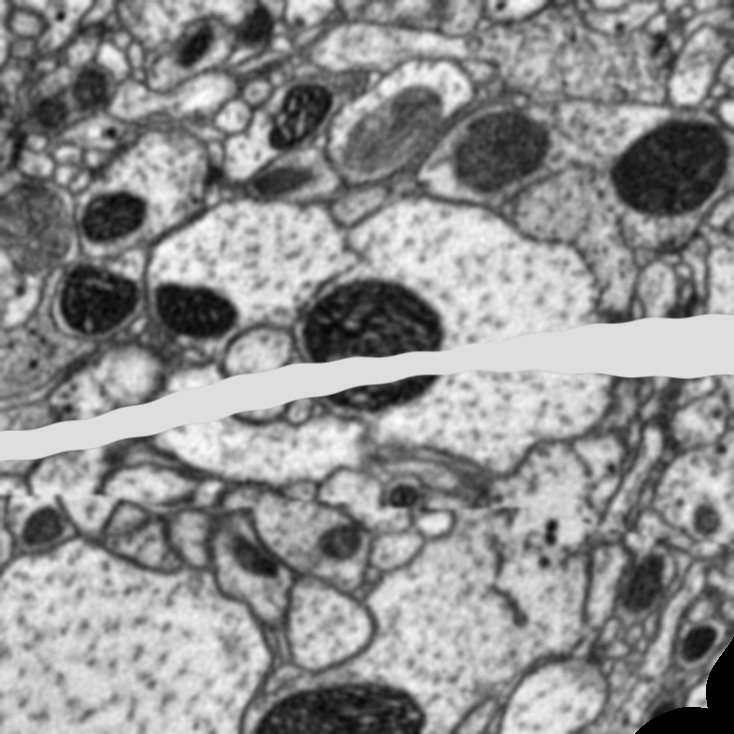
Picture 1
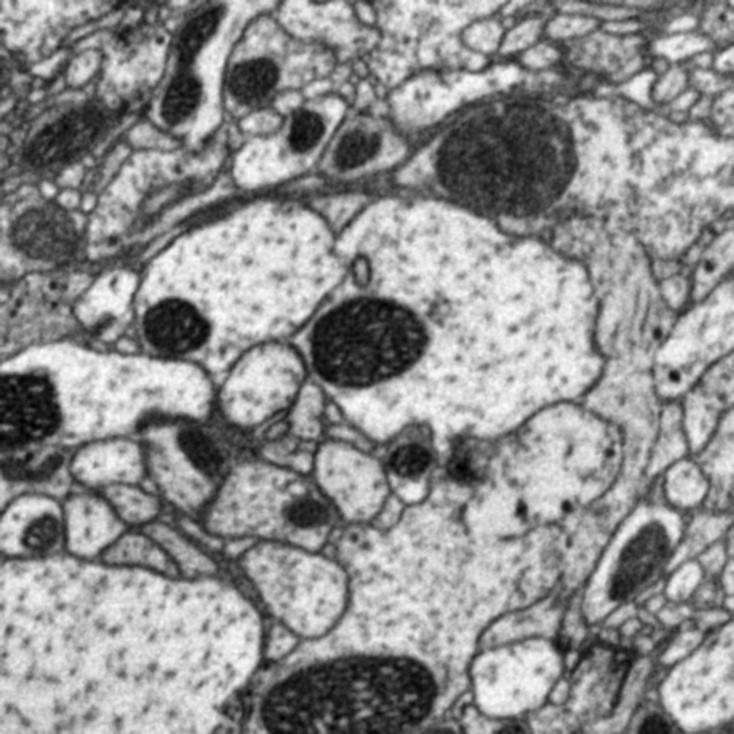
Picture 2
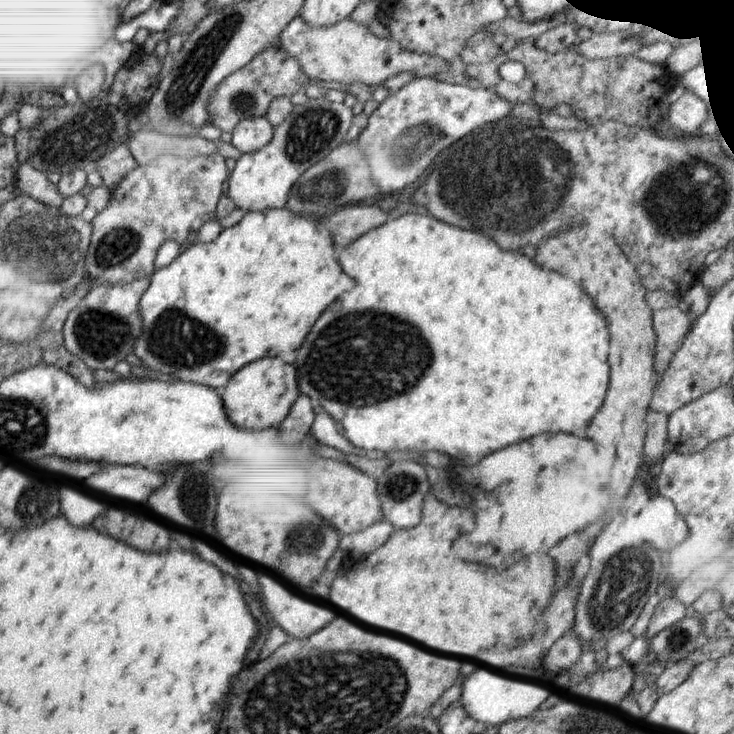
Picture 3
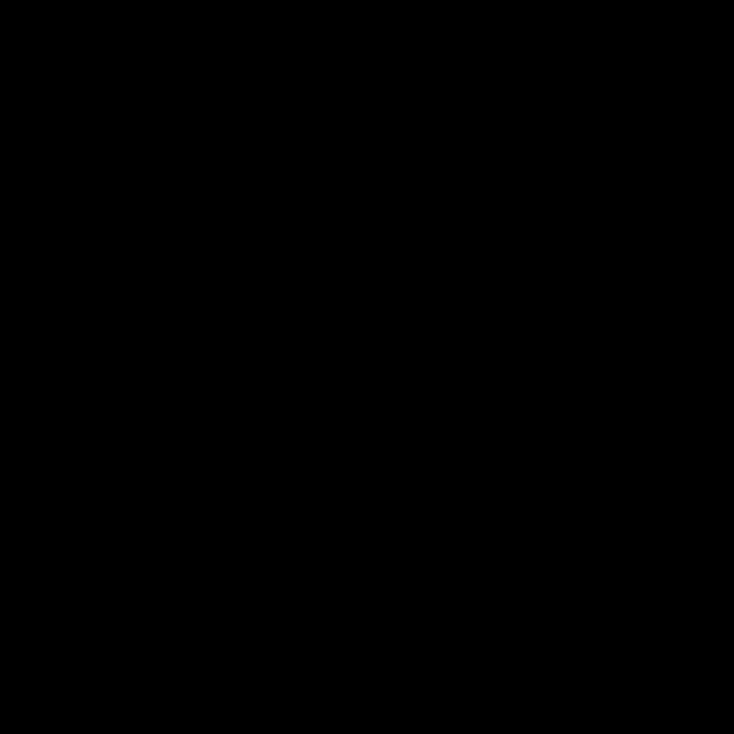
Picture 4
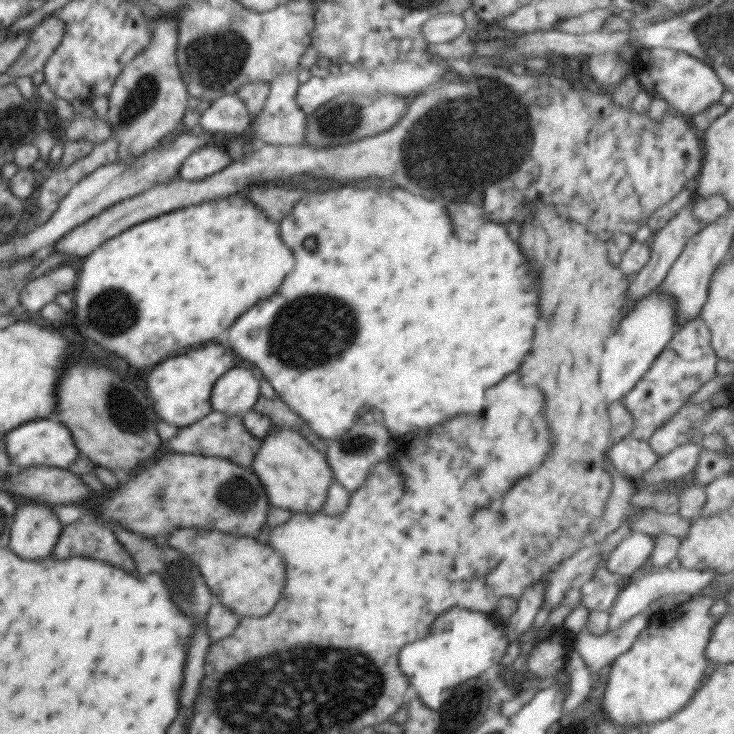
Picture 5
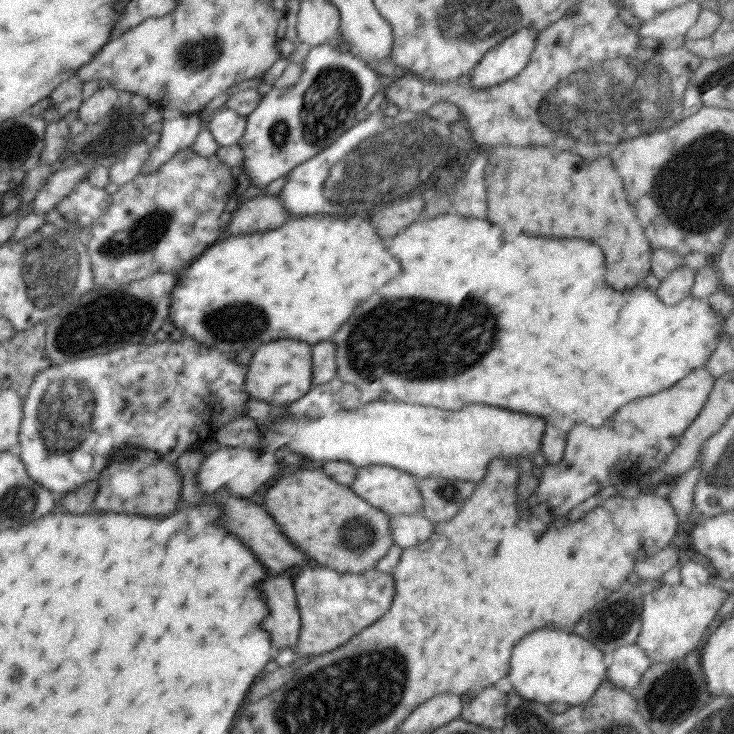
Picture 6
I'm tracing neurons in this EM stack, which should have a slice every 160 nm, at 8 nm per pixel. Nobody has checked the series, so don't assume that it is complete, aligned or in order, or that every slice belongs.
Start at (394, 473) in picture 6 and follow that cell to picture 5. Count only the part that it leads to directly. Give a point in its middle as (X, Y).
(296, 477)

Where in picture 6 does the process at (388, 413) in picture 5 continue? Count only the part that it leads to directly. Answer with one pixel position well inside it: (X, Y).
(507, 319)

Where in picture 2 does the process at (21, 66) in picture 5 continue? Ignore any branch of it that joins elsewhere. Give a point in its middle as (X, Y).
(81, 69)

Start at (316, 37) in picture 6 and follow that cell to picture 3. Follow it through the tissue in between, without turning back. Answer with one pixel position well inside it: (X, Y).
(324, 8)

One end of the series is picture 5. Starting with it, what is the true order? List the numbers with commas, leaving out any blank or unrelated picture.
5, 2, 3, 1, 6

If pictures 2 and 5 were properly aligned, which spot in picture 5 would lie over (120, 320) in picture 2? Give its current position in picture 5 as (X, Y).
(78, 303)

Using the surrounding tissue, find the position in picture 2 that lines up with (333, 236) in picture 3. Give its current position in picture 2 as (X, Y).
(341, 217)

